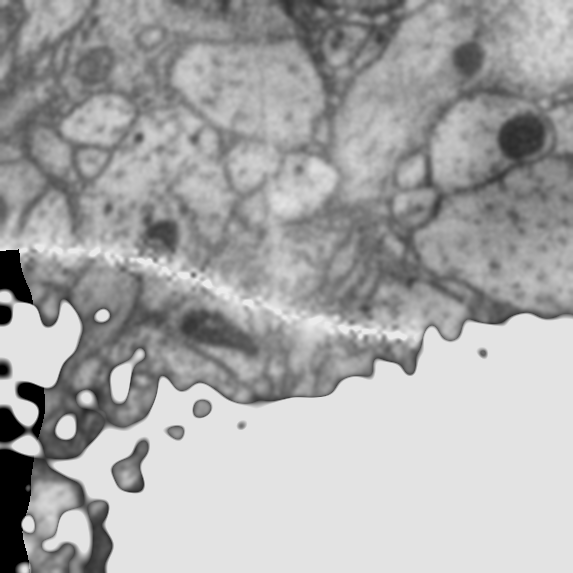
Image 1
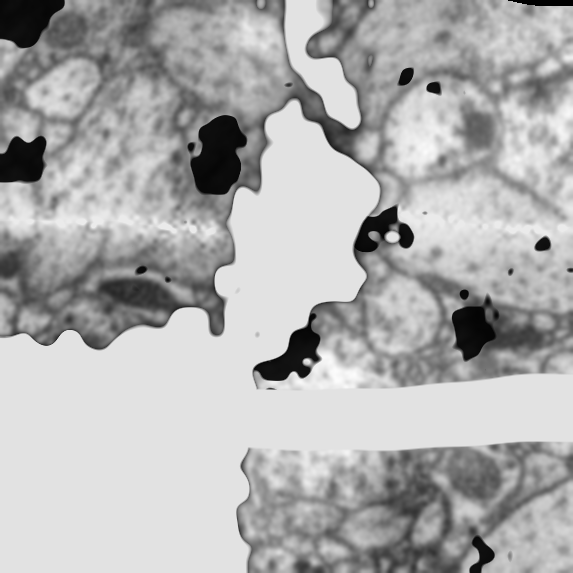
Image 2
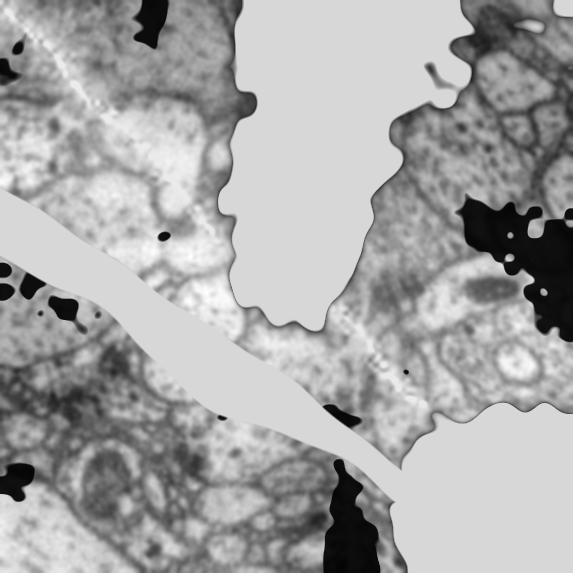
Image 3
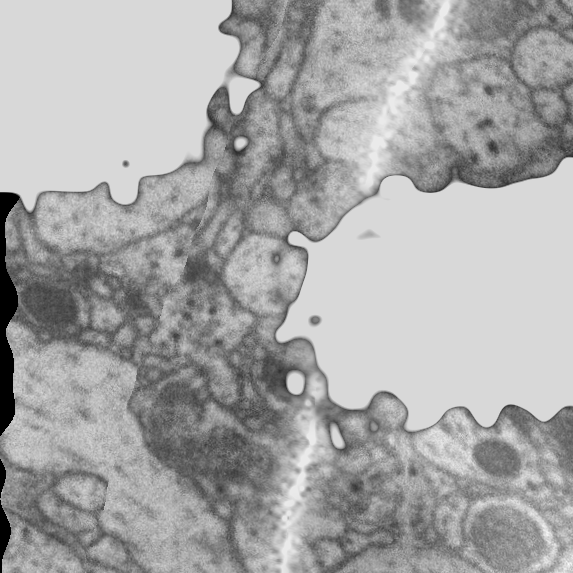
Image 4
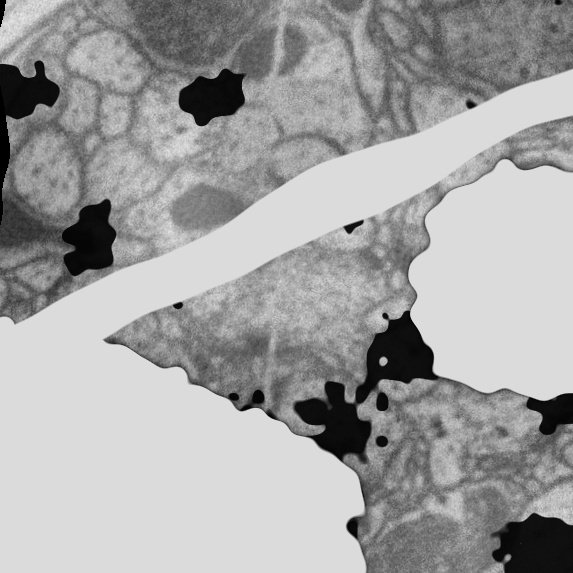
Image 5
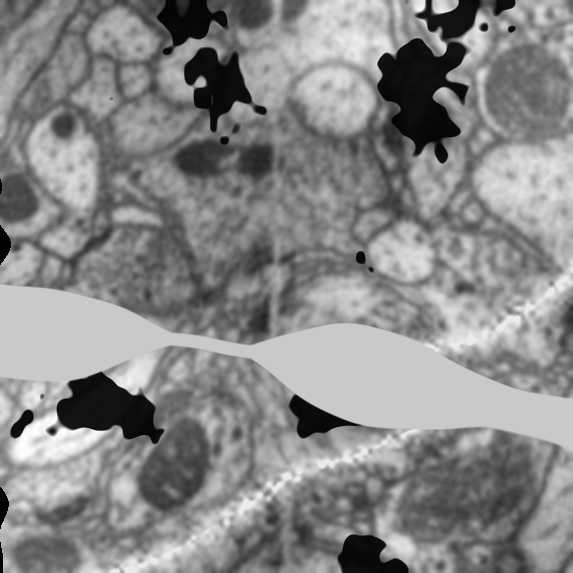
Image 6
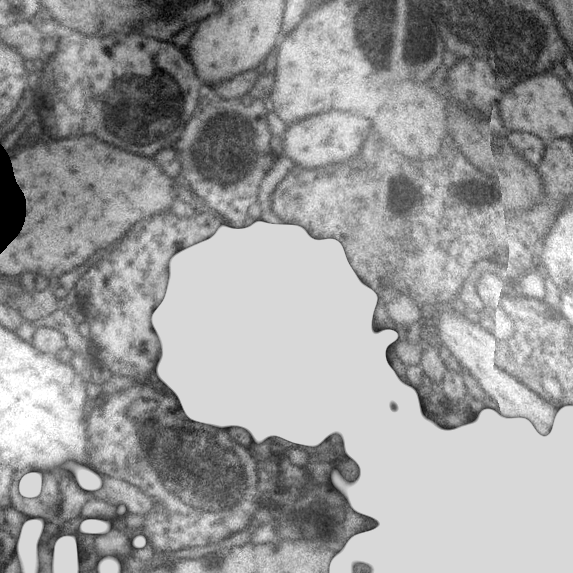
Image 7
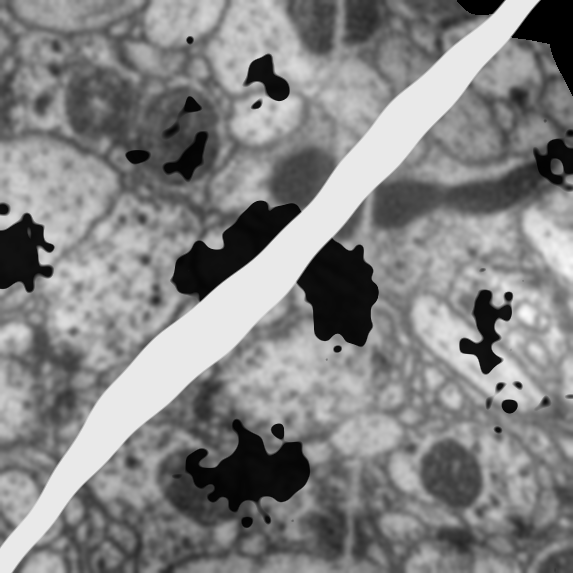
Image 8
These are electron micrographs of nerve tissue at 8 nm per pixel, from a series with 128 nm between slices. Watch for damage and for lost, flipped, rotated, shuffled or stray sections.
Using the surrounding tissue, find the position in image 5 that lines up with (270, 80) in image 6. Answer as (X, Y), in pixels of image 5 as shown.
(260, 135)

